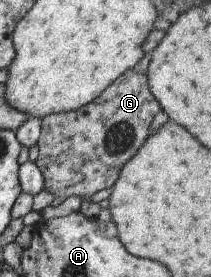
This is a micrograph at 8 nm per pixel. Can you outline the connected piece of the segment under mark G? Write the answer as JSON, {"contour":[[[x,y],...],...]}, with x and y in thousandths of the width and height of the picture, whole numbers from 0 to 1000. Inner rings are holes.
{"contour":[[[607,249],[408,383],[190,430],[180,567],[156,588],[199,625],[199,686],[256,715],[360,704],[398,718],[540,671],[578,596],[635,567],[711,487],[711,444],[758,394],[692,292],[692,271]]]}

